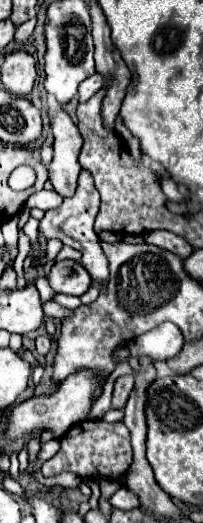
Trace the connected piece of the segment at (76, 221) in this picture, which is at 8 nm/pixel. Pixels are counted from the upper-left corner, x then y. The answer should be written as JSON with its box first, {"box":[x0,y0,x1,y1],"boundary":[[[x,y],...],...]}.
{"box":[40,168,108,284],"boundary":[[[82,168],[80,178],[78,178],[78,188],[76,188],[74,196],[64,198],[64,202],[56,210],[46,212],[46,216],[40,220],[40,234],[46,240],[60,238],[66,246],[80,250],[82,252],[82,260],[80,260],[82,266],[90,272],[90,276],[94,280],[100,280],[102,284],[106,284],[108,260],[106,260],[106,256],[100,248],[100,238],[94,232],[94,218],[98,214],[98,206],[100,206],[100,196],[98,196],[98,190],[94,186],[94,178],[86,168]]]}

